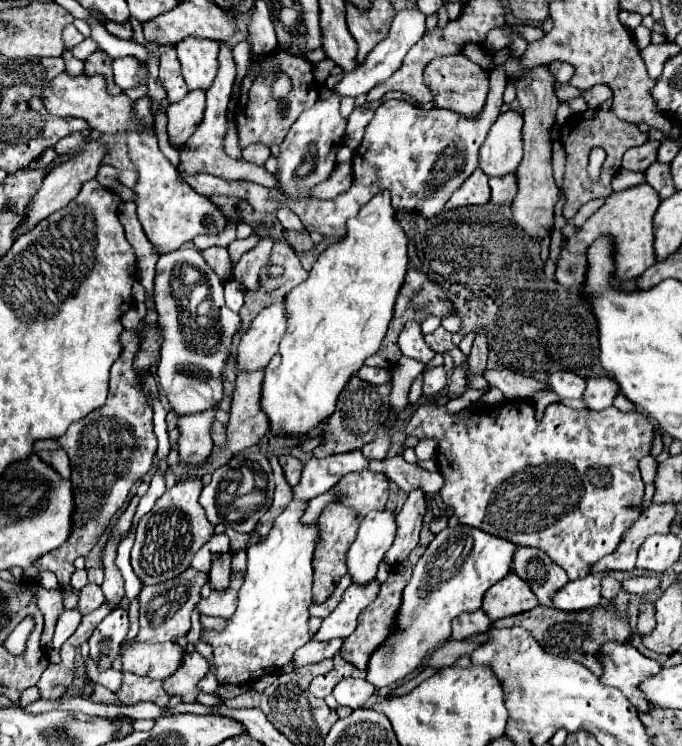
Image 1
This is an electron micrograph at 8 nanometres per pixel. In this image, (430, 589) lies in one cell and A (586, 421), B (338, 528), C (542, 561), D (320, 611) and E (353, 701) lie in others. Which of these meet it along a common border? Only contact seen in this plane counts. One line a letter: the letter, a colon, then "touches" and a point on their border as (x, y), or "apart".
A: touches (489, 534)
B: apart
C: touches (513, 554)
D: apart
E: touches (371, 684)

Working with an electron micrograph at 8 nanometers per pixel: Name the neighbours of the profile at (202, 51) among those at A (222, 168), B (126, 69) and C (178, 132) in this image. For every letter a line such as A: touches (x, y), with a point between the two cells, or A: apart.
A: touches (218, 69)
B: apart
C: touches (196, 89)

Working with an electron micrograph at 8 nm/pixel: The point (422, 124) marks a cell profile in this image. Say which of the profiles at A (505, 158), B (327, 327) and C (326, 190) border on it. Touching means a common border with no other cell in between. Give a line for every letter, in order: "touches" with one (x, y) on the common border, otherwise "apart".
A: touches (484, 139)
B: touches (365, 204)
C: touches (341, 192)

